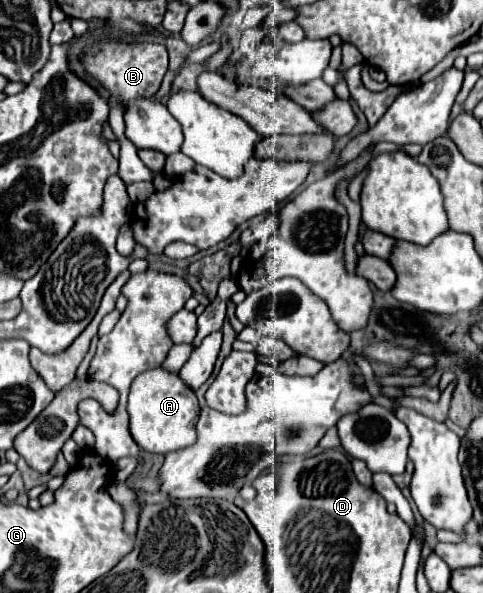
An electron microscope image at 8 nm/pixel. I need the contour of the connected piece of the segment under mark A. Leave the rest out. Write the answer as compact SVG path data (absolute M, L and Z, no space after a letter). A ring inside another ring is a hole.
M161 367L141 373L129 393L129 433L145 453L167 455L177 449L187 449L197 441L195 423L199 417L199 403L195 393L179 379Z

